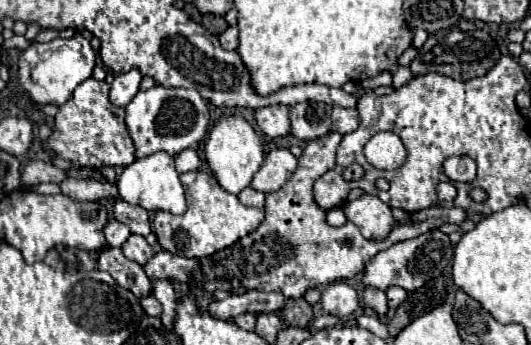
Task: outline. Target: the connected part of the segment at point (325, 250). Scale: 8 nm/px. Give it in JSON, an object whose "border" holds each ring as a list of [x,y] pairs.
{"border":[[[329,133],[321,139],[309,141],[309,145],[303,149],[303,155],[299,157],[297,171],[293,177],[273,193],[267,193],[265,201],[265,219],[263,223],[249,233],[245,239],[239,239],[235,245],[217,251],[211,257],[201,259],[187,259],[173,255],[169,251],[155,253],[153,259],[143,267],[151,281],[167,279],[167,281],[179,281],[187,285],[195,285],[203,291],[231,291],[231,289],[259,289],[259,291],[281,291],[287,299],[299,299],[305,295],[307,289],[313,289],[317,285],[327,285],[337,279],[353,279],[357,273],[365,269],[365,265],[371,261],[371,257],[387,249],[389,245],[397,241],[405,241],[411,237],[417,237],[421,233],[427,233],[431,229],[437,229],[443,223],[457,223],[461,225],[465,219],[471,219],[473,223],[483,221],[485,213],[469,213],[461,207],[429,207],[423,211],[417,211],[411,215],[409,223],[395,223],[393,231],[385,241],[365,241],[361,231],[355,223],[345,223],[343,227],[331,227],[325,221],[325,211],[317,207],[313,199],[313,183],[319,179],[325,171],[333,169],[335,163],[335,151],[341,143],[339,133]]]}

